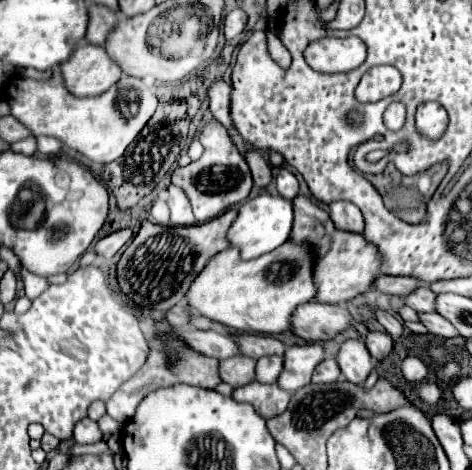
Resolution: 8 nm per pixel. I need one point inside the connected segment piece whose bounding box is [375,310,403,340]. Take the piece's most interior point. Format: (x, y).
(392, 325)

